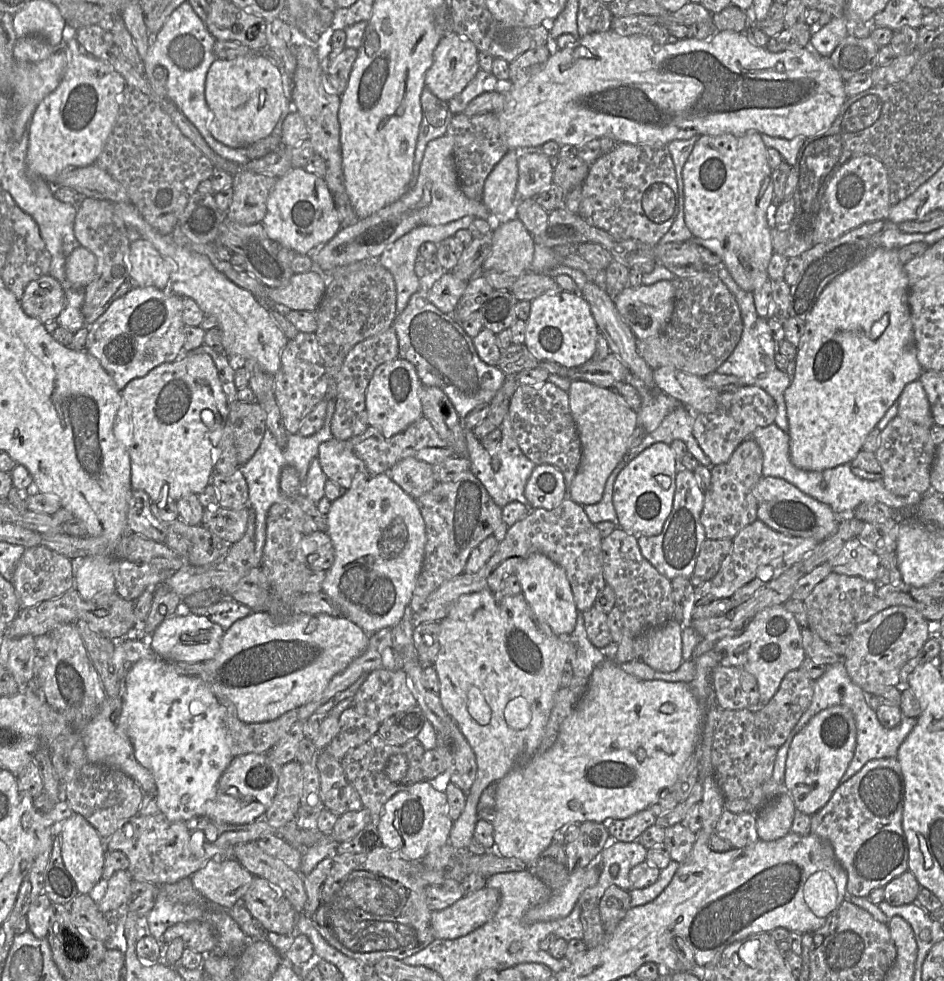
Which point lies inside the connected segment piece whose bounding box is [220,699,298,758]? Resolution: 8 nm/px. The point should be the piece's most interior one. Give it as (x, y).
(242, 738)

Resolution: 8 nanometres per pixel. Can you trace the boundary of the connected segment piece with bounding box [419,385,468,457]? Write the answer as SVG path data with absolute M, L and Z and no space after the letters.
M423 385L419 391L423 416L457 456L468 457L464 427L447 395L438 387Z

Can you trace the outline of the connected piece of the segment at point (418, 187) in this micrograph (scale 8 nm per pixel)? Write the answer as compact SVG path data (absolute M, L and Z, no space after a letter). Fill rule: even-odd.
M443 135L427 144L415 187L379 212L341 228L328 243L312 253L311 271L328 273L337 267L379 258L390 244L416 227L445 225L467 215L488 219L489 210L482 201L469 199L462 192L453 161L452 140Z

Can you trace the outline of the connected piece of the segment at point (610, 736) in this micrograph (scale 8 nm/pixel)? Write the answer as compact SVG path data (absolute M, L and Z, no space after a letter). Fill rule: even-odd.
M609 659L594 668L584 695L562 721L554 744L544 753L517 765L495 783L496 817L491 823L495 852L506 858L522 860L528 865L528 871L551 889L545 902L525 912L524 923L565 918L583 891L598 882L600 868L595 863L570 873L566 865L542 856L553 842L555 832L567 823L603 823L606 820L625 819L647 809L662 790L670 788L678 780L684 764L696 749L702 725L703 711L689 683L642 680L627 674L619 664ZM665 703L674 705L672 713L661 710Z

